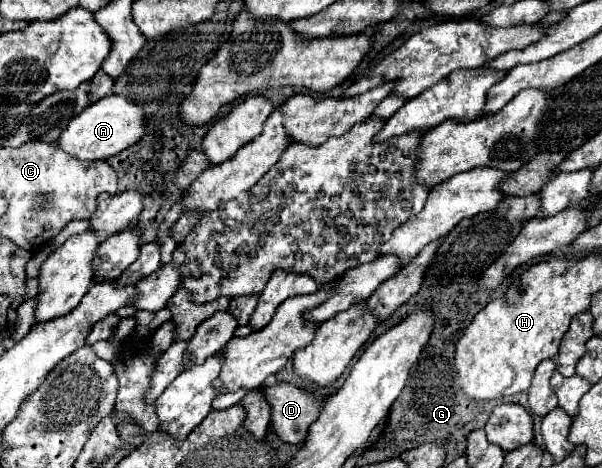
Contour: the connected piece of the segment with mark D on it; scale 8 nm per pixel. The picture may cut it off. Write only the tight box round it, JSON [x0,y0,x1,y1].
[263,383,321,445]

